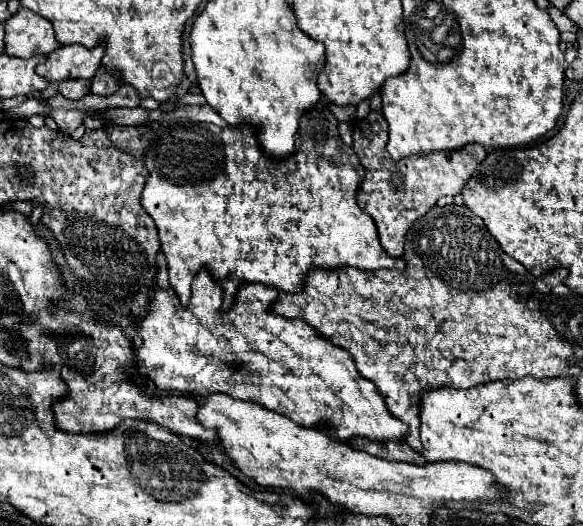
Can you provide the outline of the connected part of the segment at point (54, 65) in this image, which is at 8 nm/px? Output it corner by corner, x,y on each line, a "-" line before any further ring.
62,45
52,51
44,63
36,67
40,77
48,77
48,81
64,81
64,79
92,79
100,63
84,63
84,61
100,61
100,57
90,57
90,49
76,45

